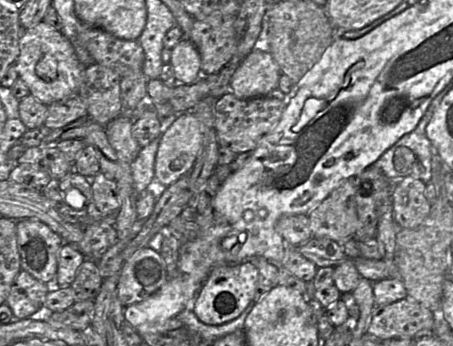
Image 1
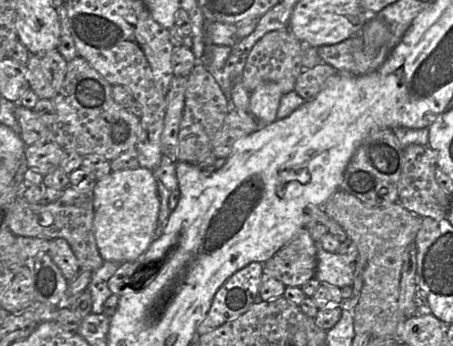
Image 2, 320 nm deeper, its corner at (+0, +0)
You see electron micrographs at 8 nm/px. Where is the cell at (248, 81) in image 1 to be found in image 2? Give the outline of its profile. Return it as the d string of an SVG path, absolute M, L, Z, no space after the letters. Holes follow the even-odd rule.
M264 82L250 92L250 114L262 125L269 125L277 120L277 112L283 92L278 84Z

